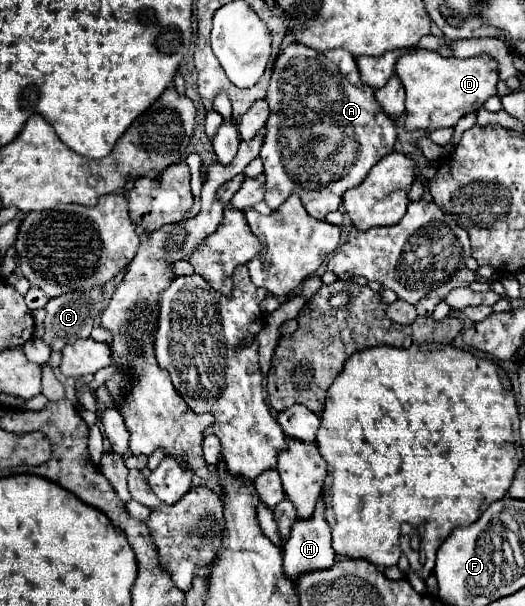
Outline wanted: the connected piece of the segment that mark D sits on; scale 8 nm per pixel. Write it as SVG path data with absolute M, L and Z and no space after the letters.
M417 49L411 53L401 53L395 63L395 75L405 87L405 129L407 131L435 131L439 127L455 127L457 121L471 111L477 111L485 101L497 95L497 63L487 57L467 57L467 59L445 59L439 53Z

